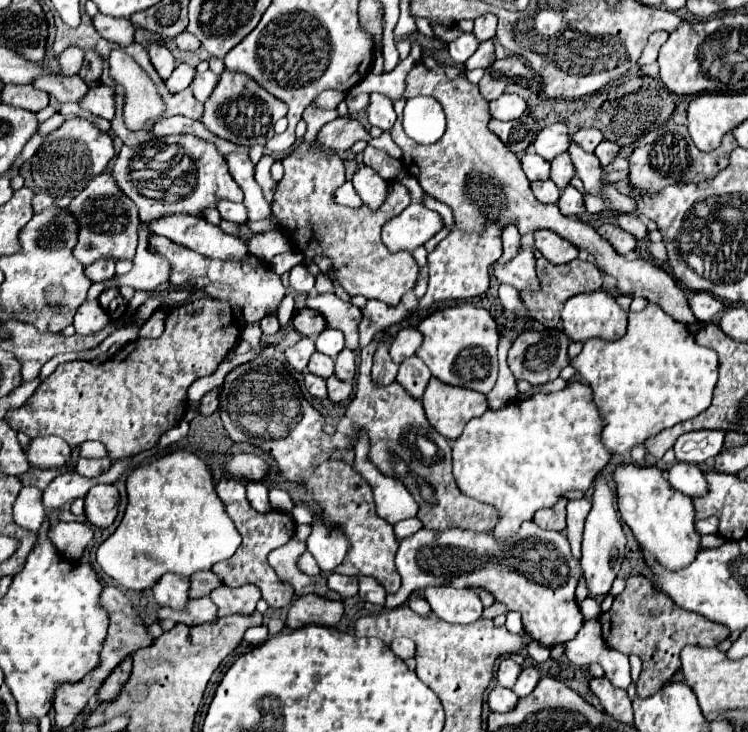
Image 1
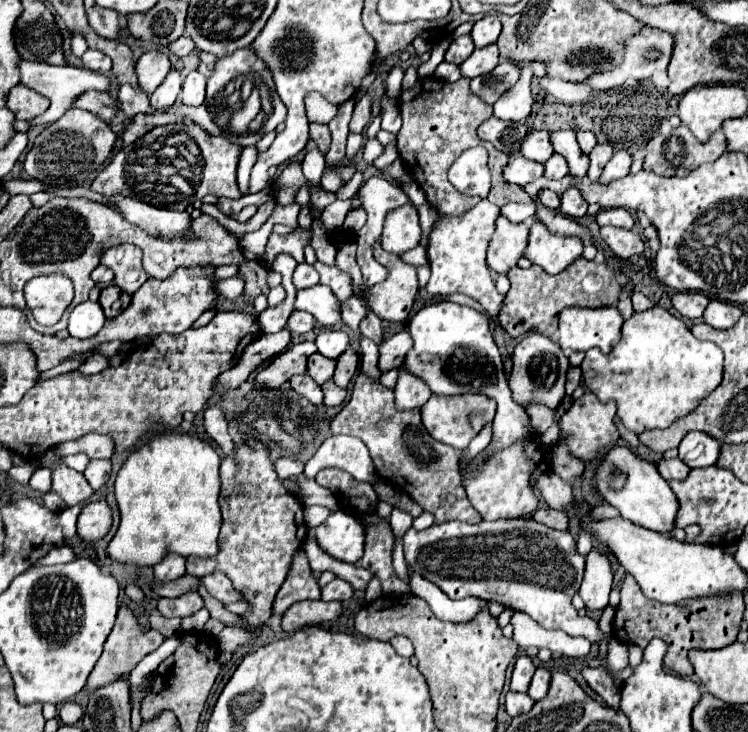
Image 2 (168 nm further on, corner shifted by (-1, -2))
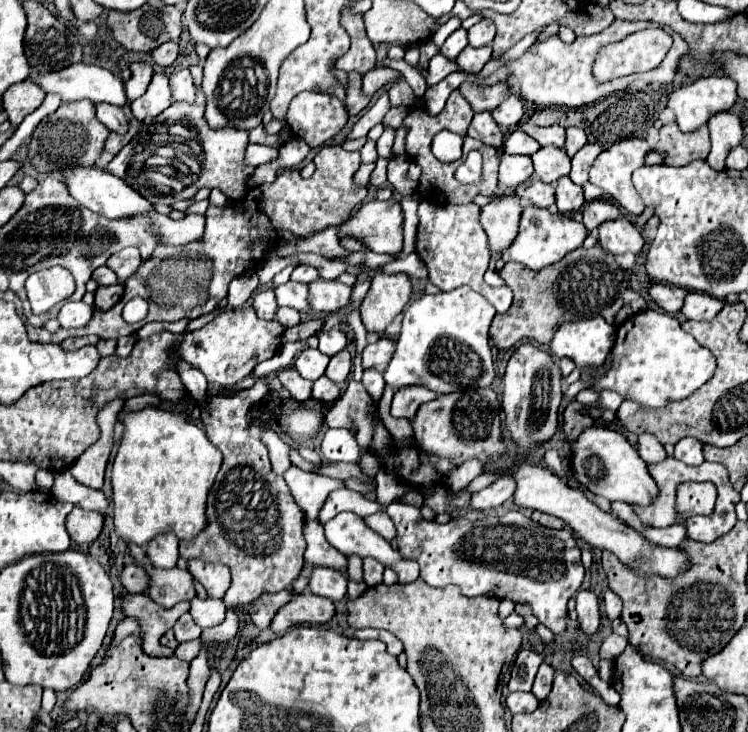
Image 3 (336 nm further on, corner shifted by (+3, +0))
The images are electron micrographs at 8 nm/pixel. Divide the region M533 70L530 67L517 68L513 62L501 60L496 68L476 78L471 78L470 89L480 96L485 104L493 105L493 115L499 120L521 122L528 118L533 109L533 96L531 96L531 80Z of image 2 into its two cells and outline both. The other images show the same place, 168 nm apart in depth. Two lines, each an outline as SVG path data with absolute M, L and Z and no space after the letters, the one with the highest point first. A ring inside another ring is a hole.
M501 60L489 74L471 78L470 89L480 96L485 104L494 105L520 78L521 70L513 62Z
M530 67L521 68L521 78L518 83L504 92L493 105L493 115L499 120L521 122L528 118L533 109L531 96L531 80L533 70Z

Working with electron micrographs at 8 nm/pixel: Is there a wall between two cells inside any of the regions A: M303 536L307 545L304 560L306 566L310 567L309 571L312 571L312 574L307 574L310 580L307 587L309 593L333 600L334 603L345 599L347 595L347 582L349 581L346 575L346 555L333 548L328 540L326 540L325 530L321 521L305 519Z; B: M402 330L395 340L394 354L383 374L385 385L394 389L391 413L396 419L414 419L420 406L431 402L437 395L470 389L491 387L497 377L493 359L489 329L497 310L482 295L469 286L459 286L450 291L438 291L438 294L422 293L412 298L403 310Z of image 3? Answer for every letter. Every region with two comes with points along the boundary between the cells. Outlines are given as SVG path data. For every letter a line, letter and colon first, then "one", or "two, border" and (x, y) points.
A: two, border (310, 567), (326, 565), (345, 573)
B: two, border (395, 391), (406, 385), (423, 385), (436, 395)

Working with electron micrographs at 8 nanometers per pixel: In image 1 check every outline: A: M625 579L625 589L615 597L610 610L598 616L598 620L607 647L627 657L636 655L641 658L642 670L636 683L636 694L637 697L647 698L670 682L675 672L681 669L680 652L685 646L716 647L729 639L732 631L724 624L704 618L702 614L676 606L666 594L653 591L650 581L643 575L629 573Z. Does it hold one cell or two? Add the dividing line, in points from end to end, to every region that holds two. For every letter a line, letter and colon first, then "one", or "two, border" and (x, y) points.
A: one

